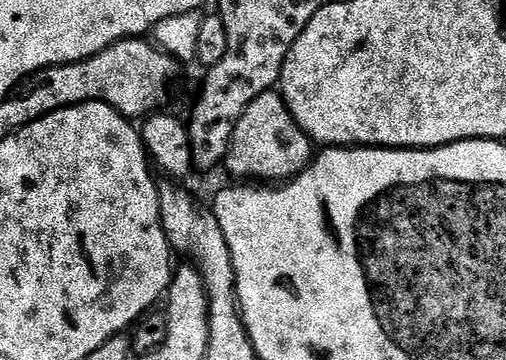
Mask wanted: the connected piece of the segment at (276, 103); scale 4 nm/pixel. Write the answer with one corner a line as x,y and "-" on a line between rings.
273,90
258,94
258,98
246,106
246,114
238,118
238,126
234,126
223,167
240,180
290,182
295,176
304,173
313,159
314,145
311,138
302,130
302,126
298,126
298,122
294,122
294,114
290,114
284,97
279,91

